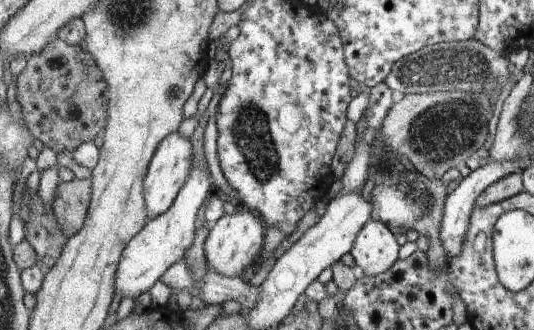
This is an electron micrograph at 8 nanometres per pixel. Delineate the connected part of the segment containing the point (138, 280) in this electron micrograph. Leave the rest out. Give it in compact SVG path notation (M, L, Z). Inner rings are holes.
M193 149L192 174L176 197L175 203L168 212L150 219L147 226L124 249L115 280L115 294L120 294L121 299L135 299L146 290L150 290L173 264L183 260L184 253L192 246L198 212L207 204L206 198L215 192L212 190L214 184L209 172L206 172L208 170L204 168L204 161L204 157L202 160L201 156L196 155L196 149Z

